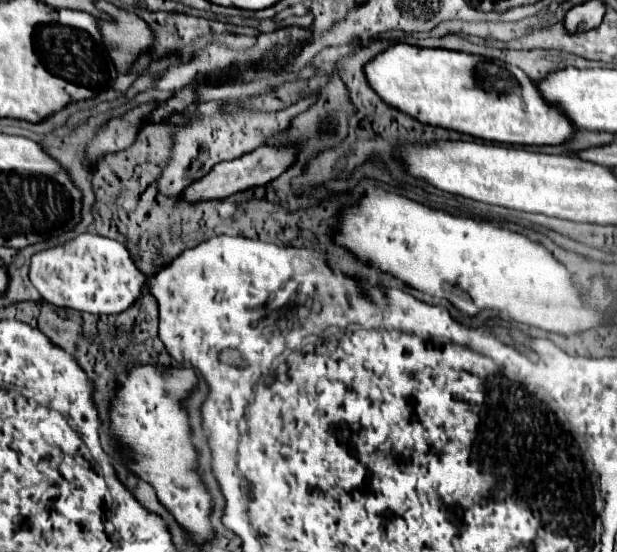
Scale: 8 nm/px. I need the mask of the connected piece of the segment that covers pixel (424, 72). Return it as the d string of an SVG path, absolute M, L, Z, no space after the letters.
M398 43L366 65L366 77L372 89L390 107L396 107L422 123L454 129L486 141L498 141L508 145L562 145L570 141L576 133L574 127L566 123L566 115L542 103L542 95L538 95L538 87L534 87L536 81L532 81L522 69L506 65L502 61L494 63L478 55L448 49L420 49L406 43Z

